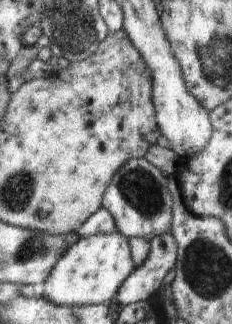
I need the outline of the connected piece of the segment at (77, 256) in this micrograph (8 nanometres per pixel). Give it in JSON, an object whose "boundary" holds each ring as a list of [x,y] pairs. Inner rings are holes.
{"boundary":[[[118,231],[81,237],[51,269],[42,297],[58,305],[109,305],[135,267],[128,238]]]}

